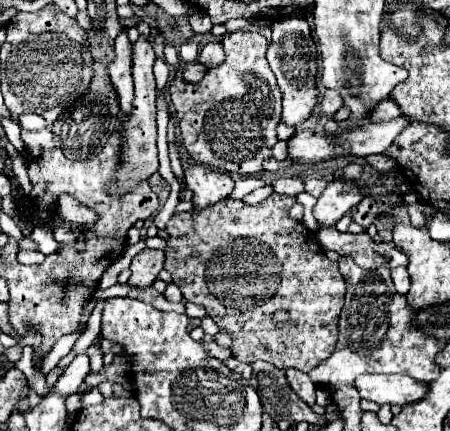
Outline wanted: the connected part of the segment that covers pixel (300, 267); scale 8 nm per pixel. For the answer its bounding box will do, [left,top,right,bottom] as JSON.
[165,193,345,373]

